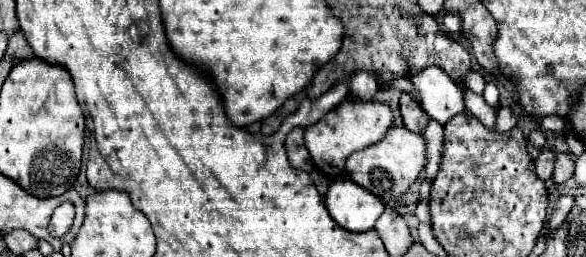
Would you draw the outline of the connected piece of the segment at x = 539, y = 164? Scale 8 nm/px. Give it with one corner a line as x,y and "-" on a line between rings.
546,150
546,152
542,152
542,154
538,156
538,160
536,160
536,174
538,174
542,180
550,180
550,178
552,178
554,160
556,160
556,156
554,156
550,150

